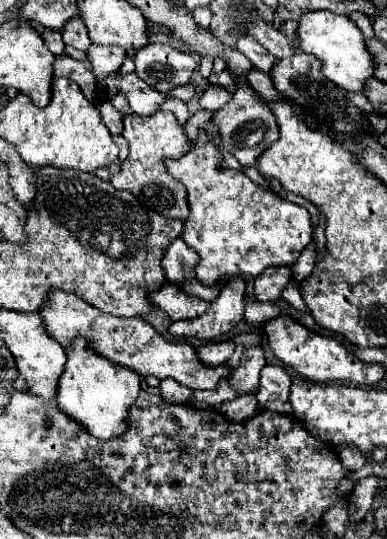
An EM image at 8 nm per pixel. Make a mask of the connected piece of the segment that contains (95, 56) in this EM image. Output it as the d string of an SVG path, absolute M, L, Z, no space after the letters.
M92 45L88 51L88 59L94 67L96 79L104 81L108 75L118 73L118 69L122 67L122 63L126 59L126 51L120 47L96 47L96 45Z

